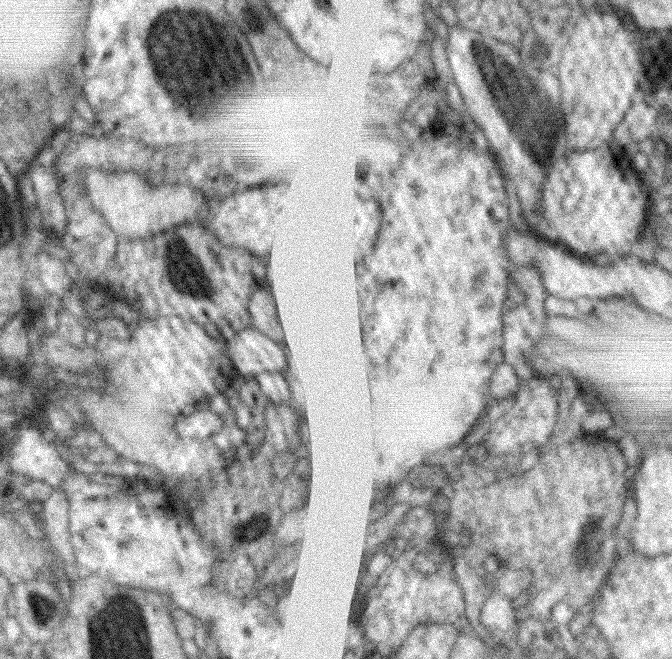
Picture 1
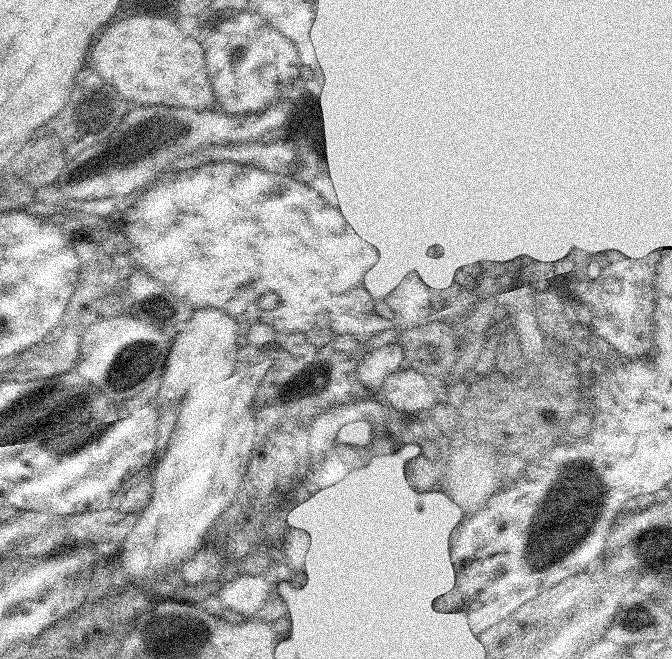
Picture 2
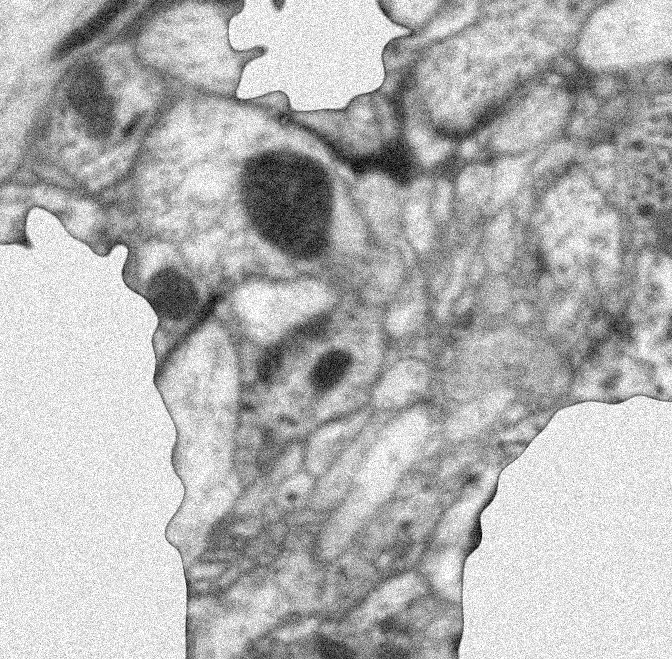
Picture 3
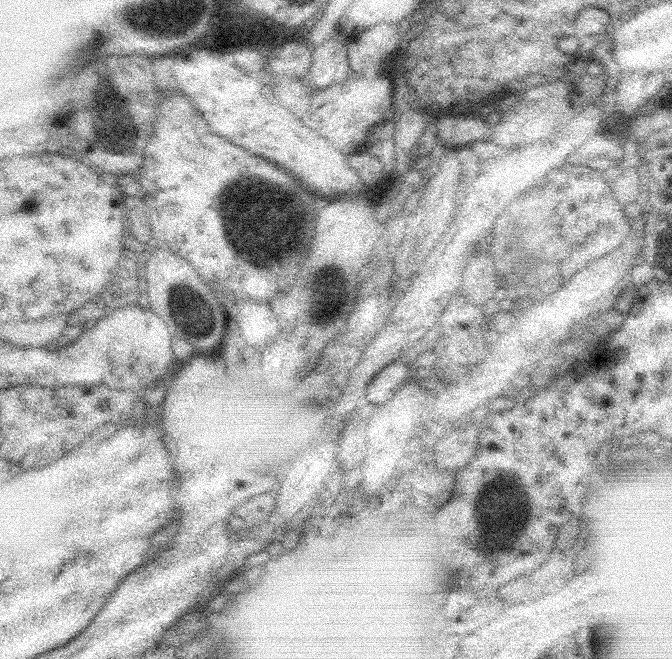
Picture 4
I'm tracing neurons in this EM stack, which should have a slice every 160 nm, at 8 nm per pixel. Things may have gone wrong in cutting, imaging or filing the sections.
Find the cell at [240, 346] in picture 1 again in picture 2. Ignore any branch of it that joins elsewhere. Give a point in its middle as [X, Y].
[385, 360]

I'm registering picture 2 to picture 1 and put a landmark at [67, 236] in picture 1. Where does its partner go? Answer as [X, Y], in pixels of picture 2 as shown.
[207, 571]

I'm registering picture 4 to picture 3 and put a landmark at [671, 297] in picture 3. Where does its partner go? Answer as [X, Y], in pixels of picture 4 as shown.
[660, 316]

